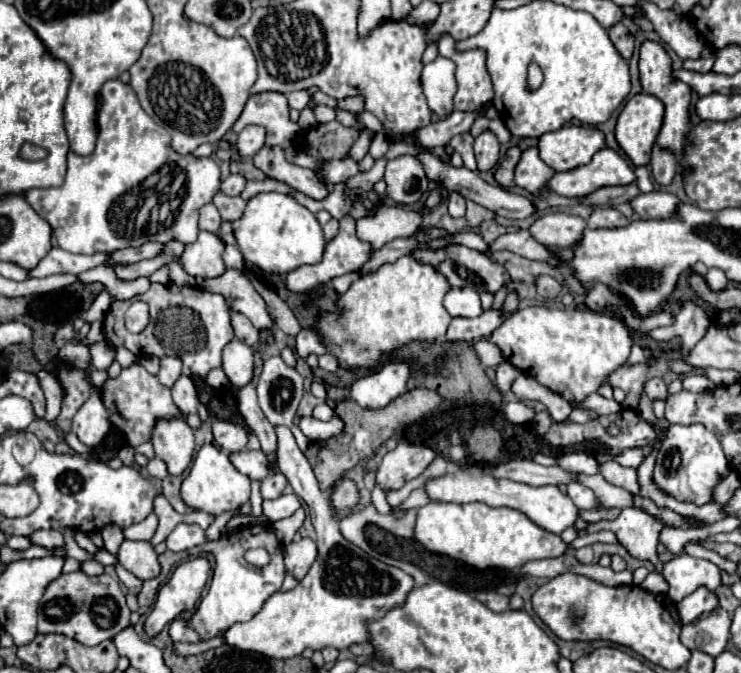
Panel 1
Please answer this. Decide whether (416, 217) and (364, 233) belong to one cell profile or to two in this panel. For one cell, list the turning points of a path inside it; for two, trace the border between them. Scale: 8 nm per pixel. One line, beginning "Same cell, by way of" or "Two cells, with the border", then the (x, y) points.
Same cell, by way of (390, 228)

